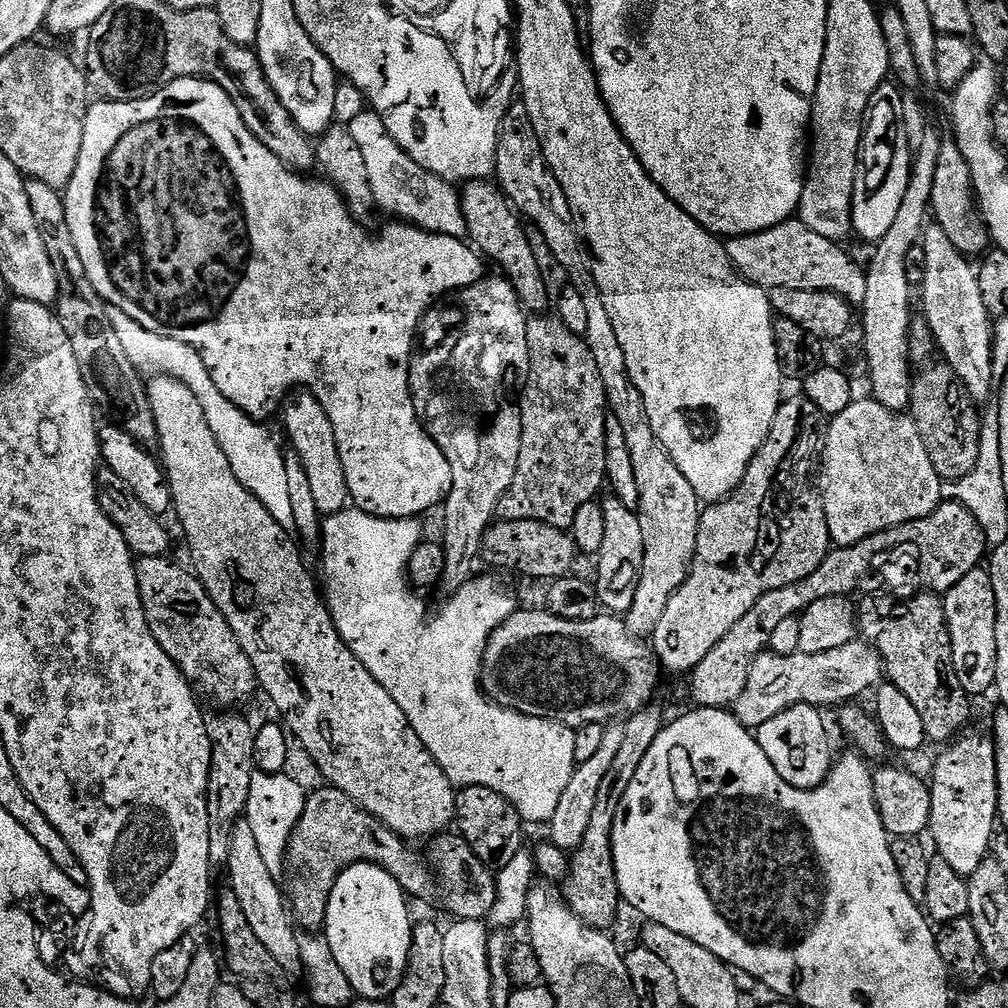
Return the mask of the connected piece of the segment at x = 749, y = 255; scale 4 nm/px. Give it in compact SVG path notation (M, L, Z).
M793 218L774 226L770 230L755 232L749 236L738 236L729 239L726 244L728 257L732 260L732 267L752 284L771 290L785 288L786 290L818 290L819 292L833 292L848 301L853 306L864 303L864 291L868 277L865 269L860 268L843 252L841 245L830 238L822 238L822 234L814 234L810 226L806 226L798 218Z

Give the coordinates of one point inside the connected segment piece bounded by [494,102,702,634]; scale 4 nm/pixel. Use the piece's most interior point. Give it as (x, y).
(669, 512)

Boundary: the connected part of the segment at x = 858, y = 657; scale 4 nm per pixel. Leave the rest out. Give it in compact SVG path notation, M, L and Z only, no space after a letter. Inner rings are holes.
M864 638L851 640L846 642L846 646L838 646L838 650L826 650L822 654L798 651L792 656L783 656L765 650L752 662L746 690L742 690L736 699L734 714L745 728L755 730L770 722L770 718L799 704L840 706L855 701L852 700L855 696L868 691L871 693L881 683L884 675L884 660L879 648Z

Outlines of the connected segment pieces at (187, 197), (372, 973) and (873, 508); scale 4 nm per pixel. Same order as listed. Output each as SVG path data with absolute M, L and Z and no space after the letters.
M187 76L170 82L153 96L141 100L104 100L99 103L93 103L88 109L78 166L74 170L74 178L70 178L62 192L66 222L93 292L105 304L134 318L134 322L146 330L196 348L214 386L218 386L220 393L231 404L241 408L251 420L264 422L276 411L277 415L289 399L292 387L307 390L316 396L326 414L330 414L350 500L359 511L384 520L406 520L423 517L423 512L430 511L436 503L437 507L452 490L452 467L447 454L432 439L431 431L420 425L420 416L416 413L417 401L408 393L408 343L412 340L412 328L415 327L416 316L420 316L424 309L424 303L432 300L436 292L443 292L444 288L456 288L456 284L476 280L476 276L480 276L480 271L486 267L485 261L461 237L427 232L411 222L388 222L392 224L381 230L380 240L375 240L364 229L365 225L352 215L343 194L333 183L324 178L308 180L312 178L279 160L248 129L232 93L215 80Z
M352 864L330 885L328 909L324 912L322 936L328 940L338 966L349 979L357 997L387 1001L398 990L408 965L414 920L408 917L409 897L396 879L376 864Z
M860 398L853 399L852 403L846 406L841 413L831 417L830 423L826 428L826 435L822 440L822 464L823 460L824 469L822 469L821 472L819 469L818 472L818 487L820 490L820 497L824 503L824 513L826 514L826 522L828 523L828 533L830 534L833 545L845 548L851 544L862 542L866 538L870 538L879 532L885 532L891 528L909 524L918 518L926 518L942 502L941 478L934 470L934 465L930 460L930 454L927 453L926 442L922 440L922 435L919 433L918 426L915 424L911 415L890 410L871 398L865 398L865 400L860 400Z

